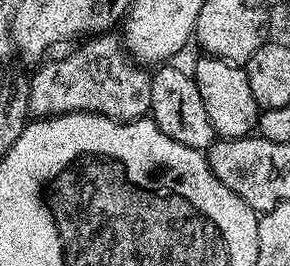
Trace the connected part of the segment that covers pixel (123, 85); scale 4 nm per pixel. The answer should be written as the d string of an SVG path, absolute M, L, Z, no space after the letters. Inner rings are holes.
M102 31L85 38L83 45L63 55L59 61L39 64L30 80L30 111L35 118L59 117L65 113L99 113L114 121L140 121L152 107L152 76L124 48L124 41L114 31Z

